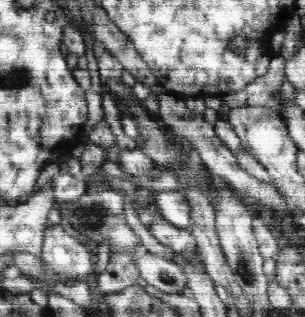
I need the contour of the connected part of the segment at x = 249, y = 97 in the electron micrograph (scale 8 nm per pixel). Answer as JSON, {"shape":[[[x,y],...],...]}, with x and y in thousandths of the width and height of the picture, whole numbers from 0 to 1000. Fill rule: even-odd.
{"shape":[[[902,174],[898,186],[885,192],[875,227],[833,249],[826,262],[807,265],[800,281],[767,293],[748,293],[731,309],[754,341],[807,338],[807,334],[872,334],[911,347],[918,369],[921,325],[908,293],[925,268],[925,249],[934,237],[938,189],[918,174]]]}

